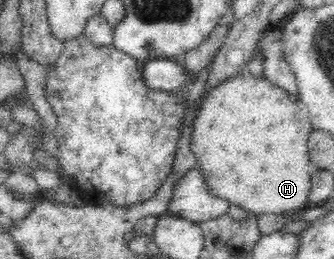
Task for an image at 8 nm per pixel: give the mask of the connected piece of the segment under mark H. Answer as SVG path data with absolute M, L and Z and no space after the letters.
M244 70L243 72L234 74L232 78L226 78L224 82L218 82L218 86L214 86L212 90L208 90L204 94L204 98L201 98L196 103L196 114L194 114L194 122L192 122L192 130L190 132L190 146L192 147L192 152L196 155L196 168L202 173L202 177L205 179L206 185L213 196L222 198L230 204L240 206L251 214L254 214L254 216L261 214L282 215L302 210L309 204L308 196L310 195L311 188L311 173L314 168L308 158L307 142L312 131L313 128L311 127L309 117L304 118L304 116L300 115L298 98L294 98L285 90L275 86L273 82L269 82L264 76L251 74Z

